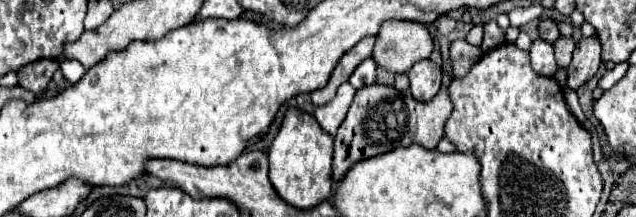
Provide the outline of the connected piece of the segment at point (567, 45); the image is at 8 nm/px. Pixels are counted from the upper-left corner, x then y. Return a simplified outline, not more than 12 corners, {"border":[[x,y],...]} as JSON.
{"border":[[564,35],[554,43],[558,67],[568,67],[576,41]]}

